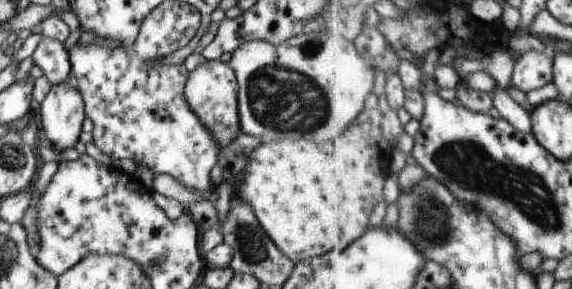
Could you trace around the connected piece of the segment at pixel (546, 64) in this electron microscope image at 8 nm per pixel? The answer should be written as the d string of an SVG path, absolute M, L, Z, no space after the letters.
M530 50L521 55L512 74L512 86L523 93L548 86L554 81L555 55Z

